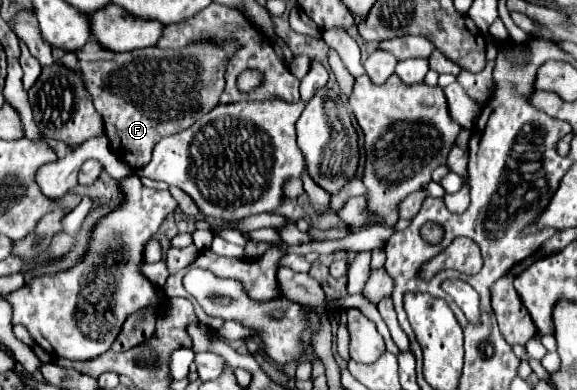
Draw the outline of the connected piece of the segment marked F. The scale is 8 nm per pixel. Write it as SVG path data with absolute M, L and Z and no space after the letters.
M96 39L78 49L84 83L94 99L96 111L104 119L104 133L118 159L132 169L144 167L152 149L164 135L192 127L202 115L218 105L224 91L224 69L234 47L214 47L214 43L192 43L180 51L160 47L134 49L128 53L106 51Z

